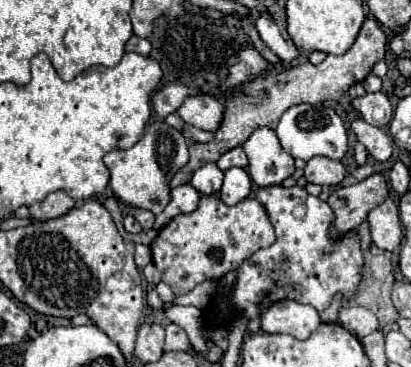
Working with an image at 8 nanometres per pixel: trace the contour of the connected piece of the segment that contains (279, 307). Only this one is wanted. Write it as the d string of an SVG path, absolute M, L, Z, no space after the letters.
M277 301L261 317L261 329L265 333L287 333L295 339L307 339L321 325L319 313L311 305L297 301Z

